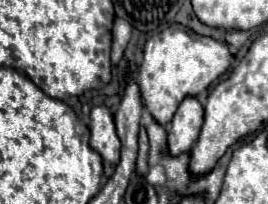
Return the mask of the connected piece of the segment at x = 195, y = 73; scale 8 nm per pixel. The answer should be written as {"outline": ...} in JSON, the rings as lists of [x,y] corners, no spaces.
{"outline":[[[172,23],[168,29],[152,35],[144,45],[144,61],[138,68],[138,85],[146,109],[160,125],[168,125],[180,105],[188,95],[202,93],[210,83],[230,67],[232,55],[226,43],[220,43],[212,37],[198,35],[180,23]]]}

